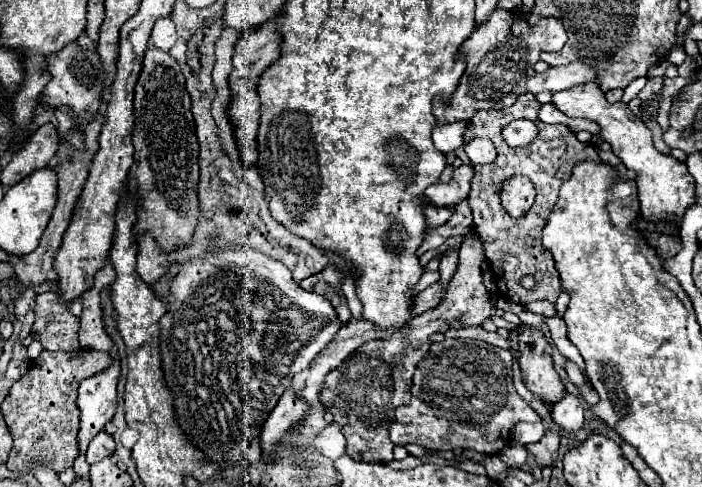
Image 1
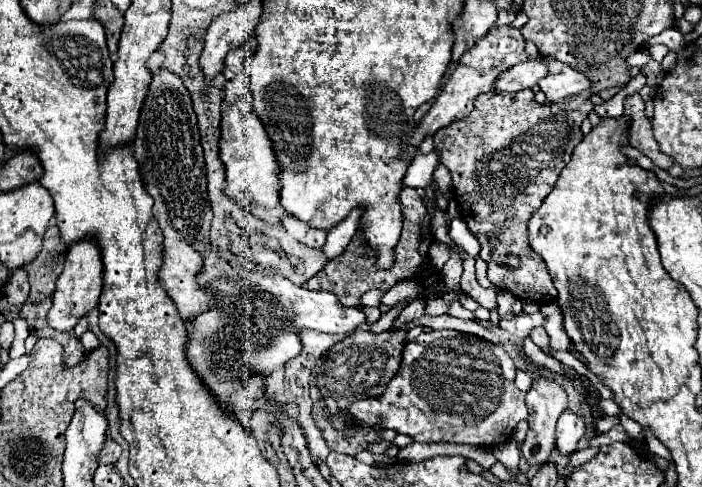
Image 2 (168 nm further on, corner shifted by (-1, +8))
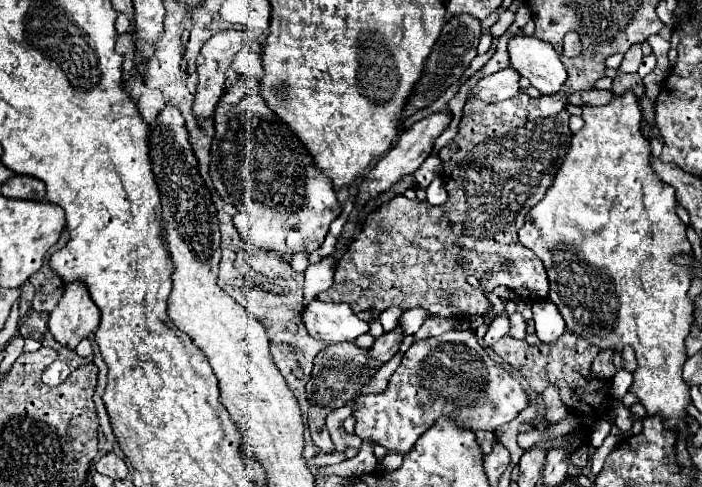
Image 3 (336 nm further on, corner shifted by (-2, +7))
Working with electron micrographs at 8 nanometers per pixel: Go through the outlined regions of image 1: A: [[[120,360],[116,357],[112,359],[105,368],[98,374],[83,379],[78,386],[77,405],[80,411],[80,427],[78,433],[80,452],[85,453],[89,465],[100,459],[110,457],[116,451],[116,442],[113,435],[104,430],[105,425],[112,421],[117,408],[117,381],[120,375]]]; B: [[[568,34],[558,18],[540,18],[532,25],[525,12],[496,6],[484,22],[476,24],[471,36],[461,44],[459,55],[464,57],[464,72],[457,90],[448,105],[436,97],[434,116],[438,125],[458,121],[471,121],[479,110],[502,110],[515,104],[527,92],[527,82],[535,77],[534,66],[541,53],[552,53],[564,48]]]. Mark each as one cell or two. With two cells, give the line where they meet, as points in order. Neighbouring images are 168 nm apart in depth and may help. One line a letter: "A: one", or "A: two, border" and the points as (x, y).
A: two, border (103, 429), (88, 442), (84, 452)
B: one

